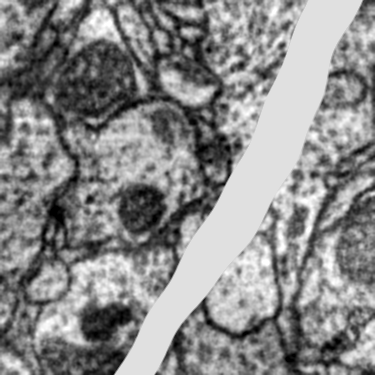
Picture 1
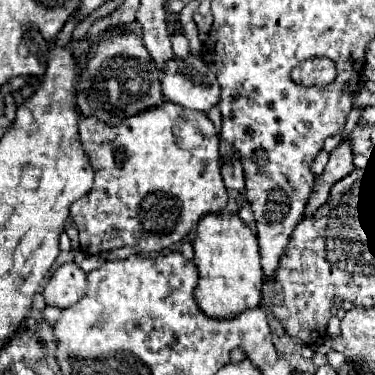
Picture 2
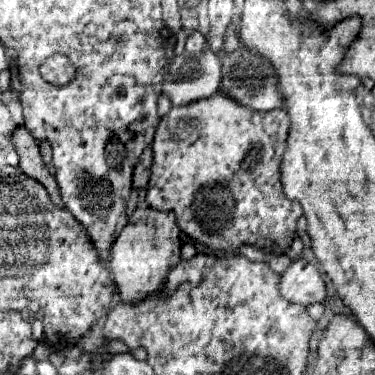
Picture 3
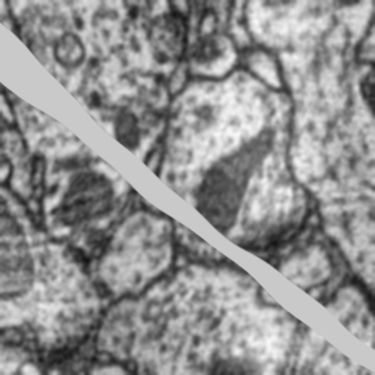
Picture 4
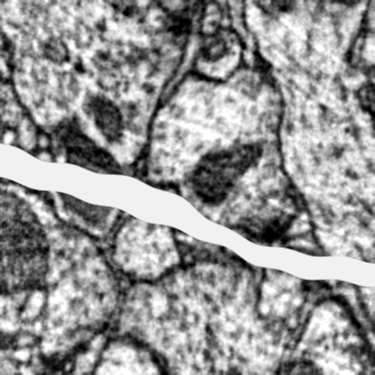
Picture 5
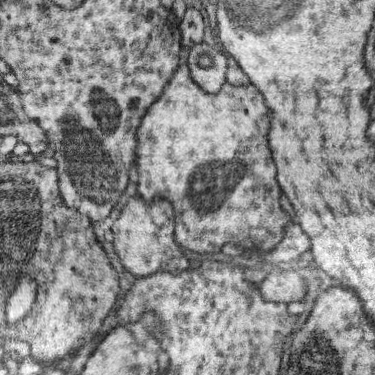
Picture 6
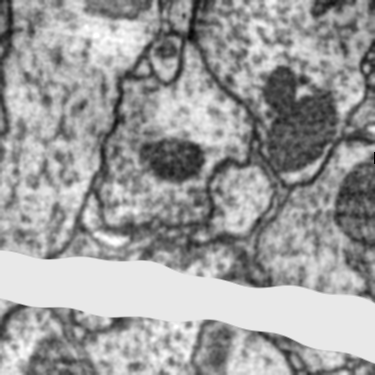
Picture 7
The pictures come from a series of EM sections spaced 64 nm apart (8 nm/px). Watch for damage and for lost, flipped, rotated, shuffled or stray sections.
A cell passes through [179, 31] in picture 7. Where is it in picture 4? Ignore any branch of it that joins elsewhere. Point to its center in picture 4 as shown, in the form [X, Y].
[207, 26]

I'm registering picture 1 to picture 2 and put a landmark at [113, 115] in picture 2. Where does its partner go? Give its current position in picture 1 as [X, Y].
[95, 105]

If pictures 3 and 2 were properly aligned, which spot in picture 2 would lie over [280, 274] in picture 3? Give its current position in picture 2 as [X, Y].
[94, 274]

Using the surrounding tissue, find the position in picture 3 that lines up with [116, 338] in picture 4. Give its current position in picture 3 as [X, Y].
[128, 324]

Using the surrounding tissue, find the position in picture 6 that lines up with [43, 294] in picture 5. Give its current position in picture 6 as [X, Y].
[35, 280]

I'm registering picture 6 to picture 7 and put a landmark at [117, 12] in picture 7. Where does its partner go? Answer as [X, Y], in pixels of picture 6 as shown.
[261, 26]

